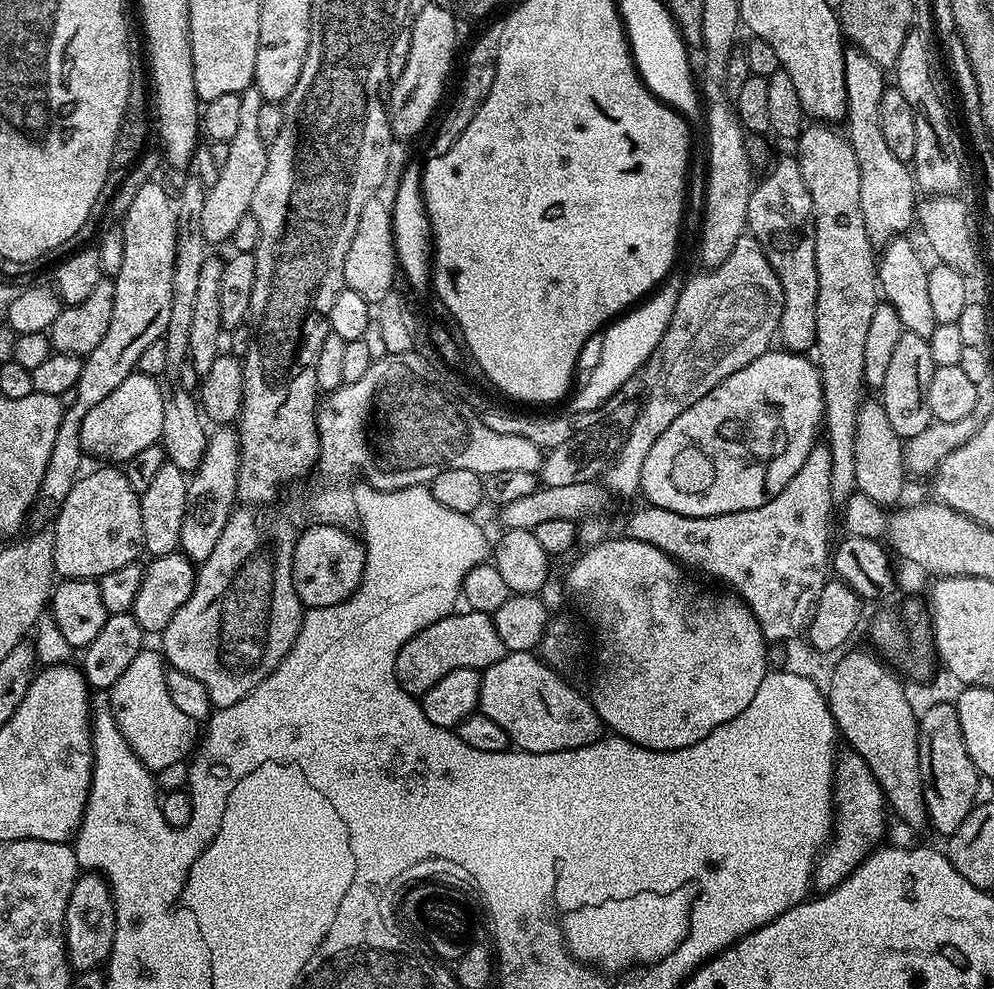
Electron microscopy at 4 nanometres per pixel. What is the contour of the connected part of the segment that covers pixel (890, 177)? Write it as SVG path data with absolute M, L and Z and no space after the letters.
M855 50L844 53L844 69L846 70L846 135L850 146L854 150L854 158L858 158L858 174L862 182L862 222L866 222L866 234L873 246L885 246L896 237L903 237L907 228L916 220L916 206L918 203L918 189L914 173L907 163L894 158L894 150L890 150L886 137L882 135L882 94L886 87L885 69L880 68L873 60L866 58L866 54Z

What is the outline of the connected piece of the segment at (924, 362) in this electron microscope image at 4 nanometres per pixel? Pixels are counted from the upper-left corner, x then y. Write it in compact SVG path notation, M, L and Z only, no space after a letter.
M907 331L902 334L902 338L898 338L898 346L894 350L890 366L886 369L886 382L878 392L882 397L886 418L890 418L890 426L894 426L894 434L898 434L901 441L914 439L933 423L928 403L924 399L926 390L930 390L930 378L936 367L934 358L930 358L927 339Z

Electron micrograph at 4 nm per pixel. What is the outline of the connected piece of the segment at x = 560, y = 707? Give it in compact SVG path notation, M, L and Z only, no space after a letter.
M535 651L508 652L501 660L494 662L494 666L483 669L480 677L479 711L483 712L486 718L498 722L498 726L506 730L509 741L522 752L546 754L595 744L601 739L602 725L591 699L585 693L583 696L578 689L571 688L560 676L563 675L545 664Z

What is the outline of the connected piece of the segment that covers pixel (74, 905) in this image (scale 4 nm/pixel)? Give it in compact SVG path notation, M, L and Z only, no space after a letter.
M92 870L77 875L64 915L64 949L68 952L69 968L77 973L99 969L108 959L115 933L116 915L108 881Z

